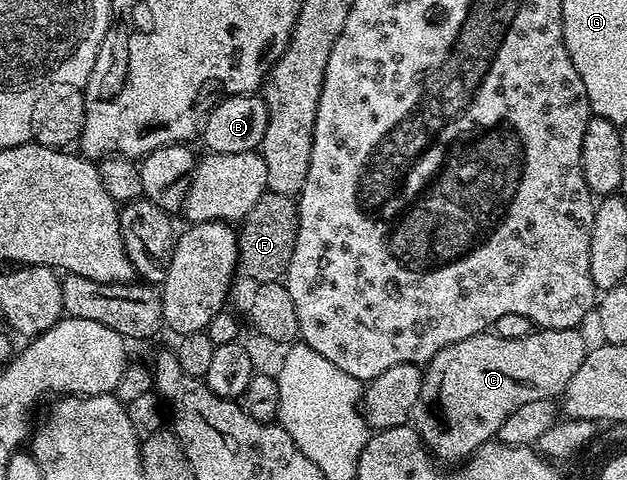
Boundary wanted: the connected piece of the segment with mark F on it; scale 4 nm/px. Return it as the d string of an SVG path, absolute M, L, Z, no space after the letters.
M271 191L264 193L238 225L236 246L240 255L239 272L252 283L279 282L288 272L299 230L300 211L297 202L286 195Z

